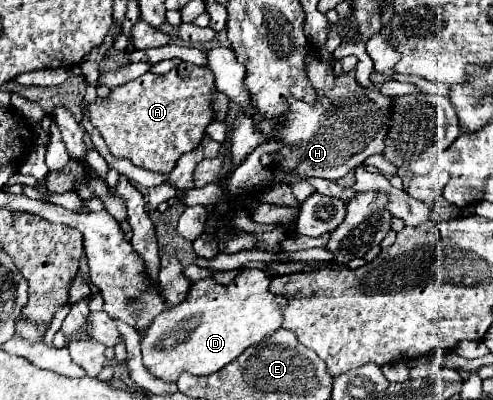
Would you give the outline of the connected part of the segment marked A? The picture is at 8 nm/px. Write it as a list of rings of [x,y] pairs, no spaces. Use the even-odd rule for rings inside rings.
[[[181,63],[165,75],[145,73],[135,81],[117,85],[107,97],[97,97],[87,105],[91,125],[101,133],[113,157],[129,159],[135,167],[153,173],[169,173],[177,159],[193,151],[205,135],[205,127],[213,121],[209,109],[213,75],[207,67]]]

